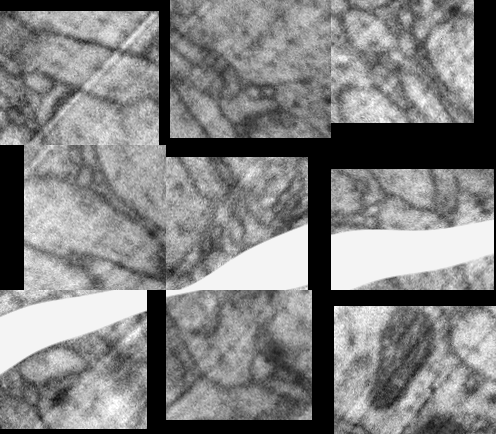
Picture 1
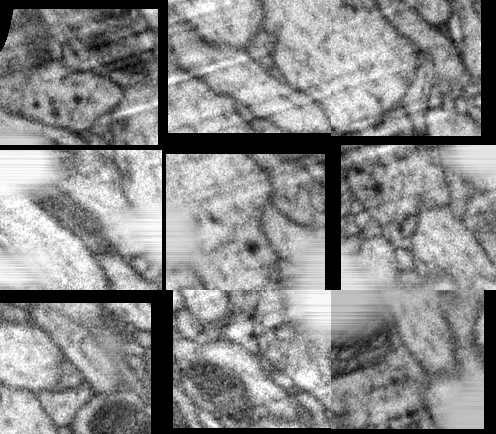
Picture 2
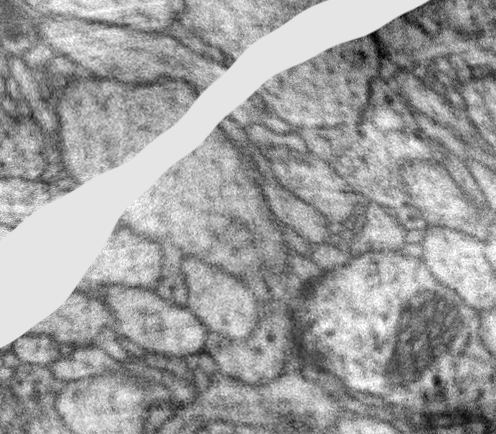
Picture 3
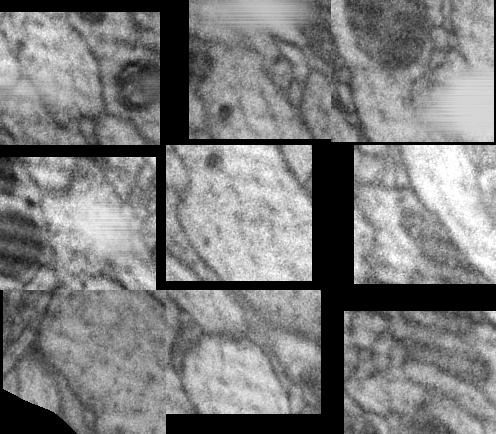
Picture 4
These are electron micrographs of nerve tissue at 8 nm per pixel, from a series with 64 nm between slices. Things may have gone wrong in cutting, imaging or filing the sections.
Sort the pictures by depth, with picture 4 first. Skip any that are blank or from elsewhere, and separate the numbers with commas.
4, 2, 3, 1

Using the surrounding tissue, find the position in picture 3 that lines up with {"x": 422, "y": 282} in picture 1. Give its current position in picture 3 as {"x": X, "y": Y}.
{"x": 447, "y": 267}

